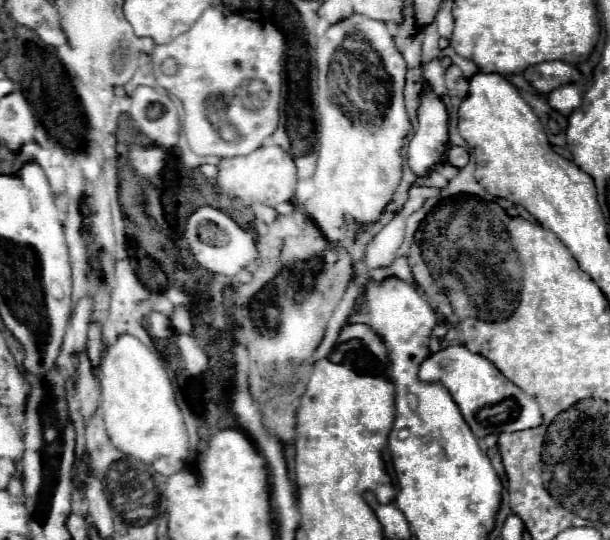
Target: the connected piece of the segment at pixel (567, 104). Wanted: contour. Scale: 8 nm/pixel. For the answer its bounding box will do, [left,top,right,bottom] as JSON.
[548,84,582,116]

